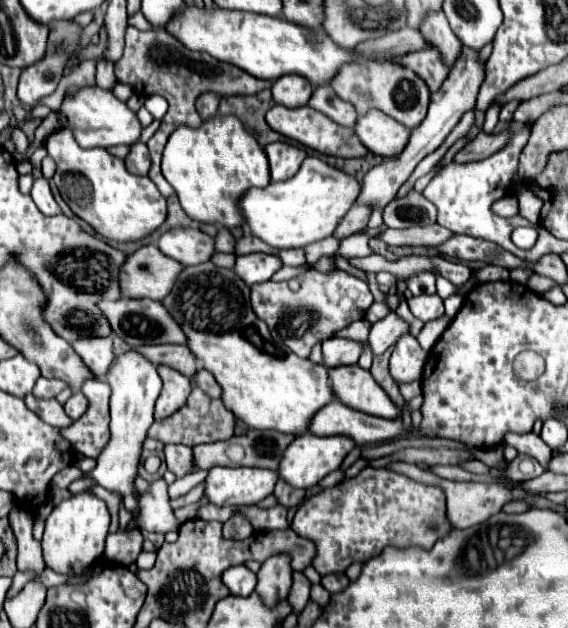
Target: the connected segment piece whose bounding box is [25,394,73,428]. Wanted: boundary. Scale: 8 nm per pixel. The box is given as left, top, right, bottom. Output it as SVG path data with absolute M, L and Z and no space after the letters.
M33 394L25 396L25 404L29 410L33 410L43 422L51 424L51 426L57 426L57 428L65 428L65 426L71 426L73 420L65 414L63 406L51 398L51 400L35 400Z

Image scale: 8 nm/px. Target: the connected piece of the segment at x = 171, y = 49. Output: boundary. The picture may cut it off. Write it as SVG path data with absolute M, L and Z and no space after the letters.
M131 26L127 28L127 34L125 34L123 58L115 64L115 76L123 84L127 82L137 96L143 94L147 98L147 96L159 94L169 102L169 110L167 110L165 118L161 120L159 130L147 142L149 152L151 152L151 168L149 168L147 176L153 180L153 184L159 188L159 192L165 198L175 194L175 190L161 174L161 152L167 144L167 138L179 126L199 128L203 124L203 120L199 118L199 114L195 110L195 100L199 98L199 94L213 92L219 96L237 96L237 94L249 96L249 94L257 94L265 88L271 88L269 80L259 80L233 64L225 64L225 62L211 58L209 54L187 50L183 44L179 44L175 38L171 38L171 34L167 34L165 30L141 32Z

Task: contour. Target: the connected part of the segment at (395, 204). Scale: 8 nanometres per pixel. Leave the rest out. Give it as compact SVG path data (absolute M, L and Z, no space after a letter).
M411 190L405 198L395 198L383 208L383 220L389 228L429 226L437 222L437 208L429 204L423 194Z

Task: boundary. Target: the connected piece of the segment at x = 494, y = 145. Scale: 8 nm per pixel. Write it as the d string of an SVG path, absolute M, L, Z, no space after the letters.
M503 130L501 134L485 134L485 132L479 132L475 140L471 140L465 148L461 148L453 162L457 164L465 164L465 162L477 162L477 160L483 160L487 156L491 156L495 150L503 148L507 144L507 138L509 138L509 132Z

